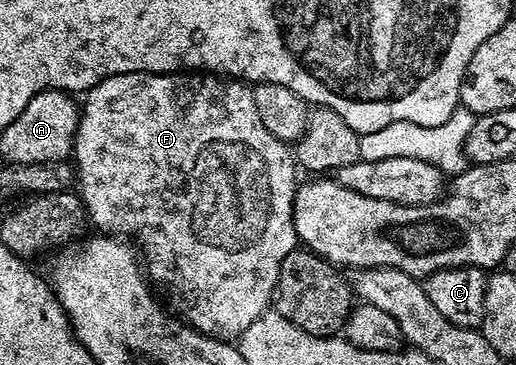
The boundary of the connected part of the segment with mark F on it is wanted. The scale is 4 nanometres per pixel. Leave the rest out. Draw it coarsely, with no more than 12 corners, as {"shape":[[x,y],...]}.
{"shape":[[247,83],[88,89],[78,195],[183,323],[240,335],[298,247]]}

